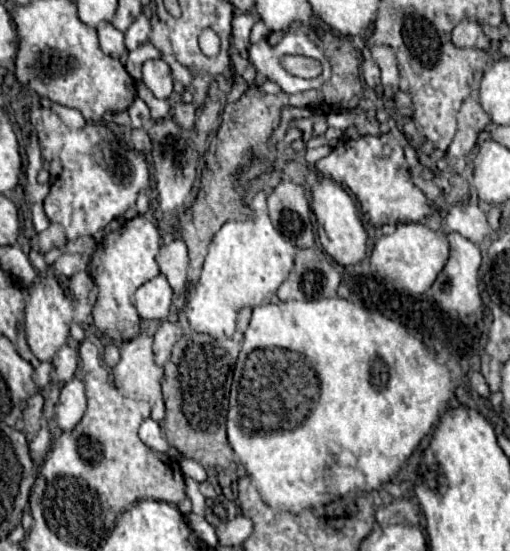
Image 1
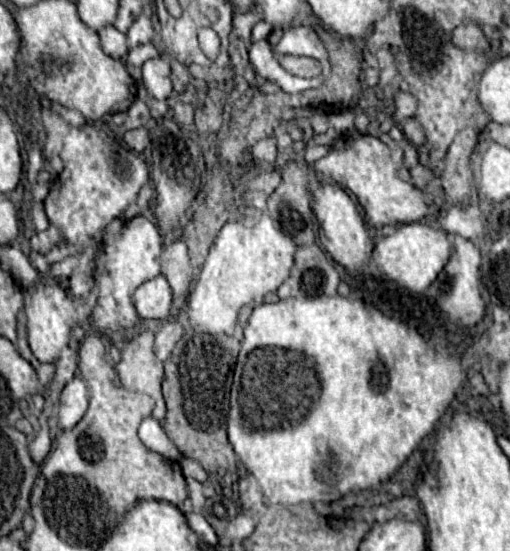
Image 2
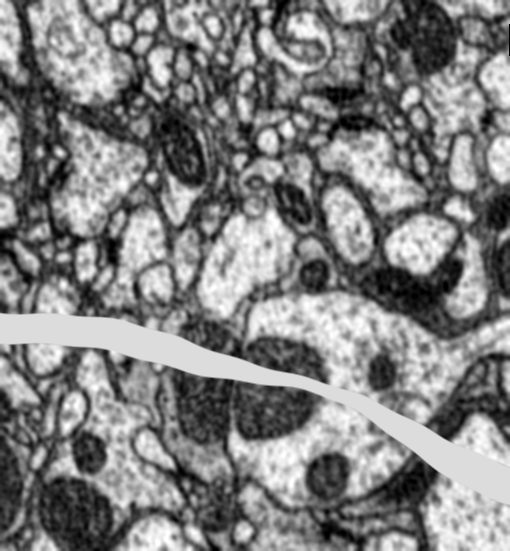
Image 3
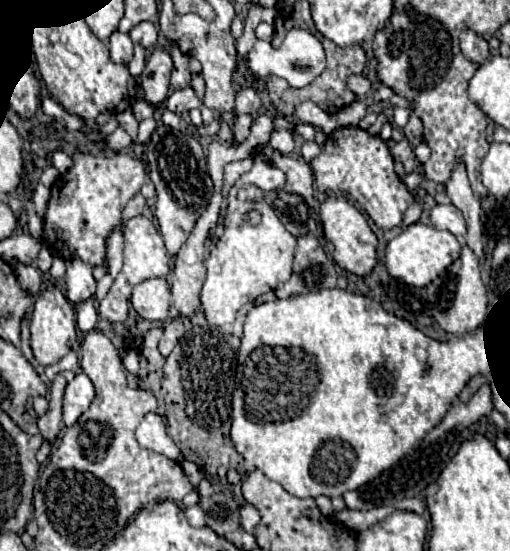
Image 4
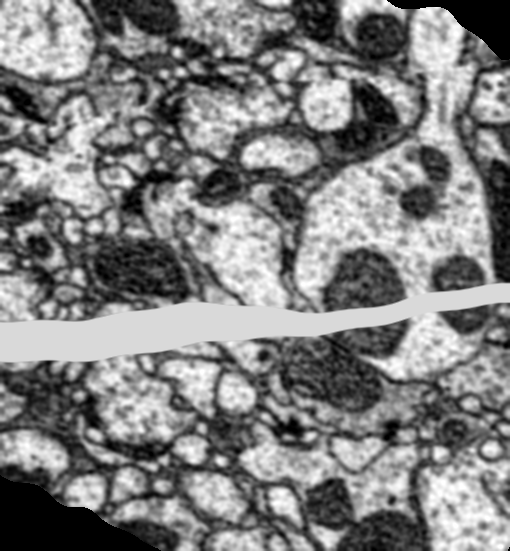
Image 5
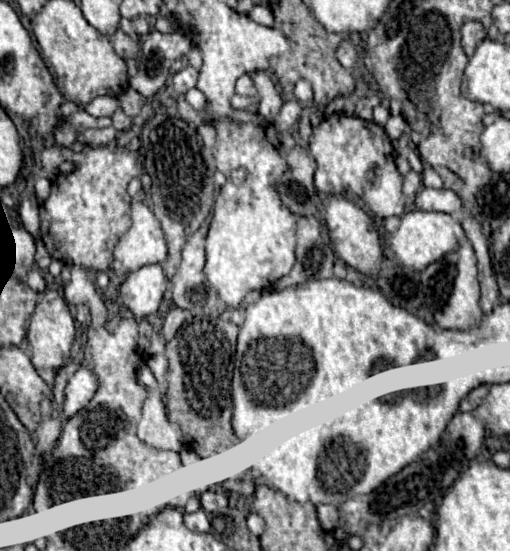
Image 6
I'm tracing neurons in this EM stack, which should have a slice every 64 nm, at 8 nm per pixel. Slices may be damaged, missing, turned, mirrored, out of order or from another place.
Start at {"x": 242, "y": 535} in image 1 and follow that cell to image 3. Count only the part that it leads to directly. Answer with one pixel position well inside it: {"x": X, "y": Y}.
{"x": 244, "y": 533}

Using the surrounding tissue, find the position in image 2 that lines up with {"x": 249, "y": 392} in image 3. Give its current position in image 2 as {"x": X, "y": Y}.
{"x": 252, "y": 383}

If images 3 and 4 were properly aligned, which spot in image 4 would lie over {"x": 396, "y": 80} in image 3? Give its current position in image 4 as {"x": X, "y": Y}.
{"x": 392, "y": 92}

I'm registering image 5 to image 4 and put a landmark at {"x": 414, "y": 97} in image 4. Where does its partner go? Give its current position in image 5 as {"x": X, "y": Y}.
{"x": 167, "y": 31}

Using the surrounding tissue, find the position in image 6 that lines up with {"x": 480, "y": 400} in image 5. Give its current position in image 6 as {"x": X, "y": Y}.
{"x": 263, "y": 533}

